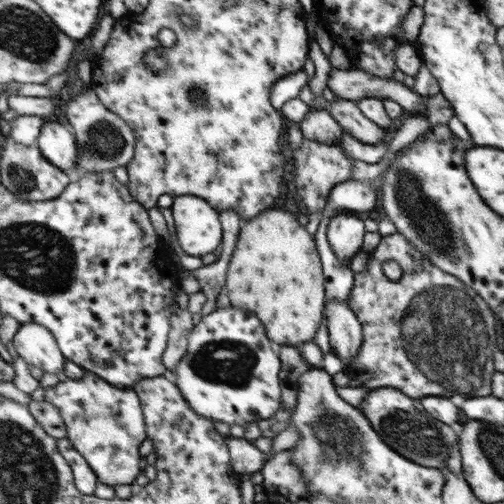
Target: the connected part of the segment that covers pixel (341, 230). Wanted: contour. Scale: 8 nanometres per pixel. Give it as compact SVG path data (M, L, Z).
M359 214L336 215L329 220L326 236L336 255L336 258L344 265L350 265L352 258L362 250L364 240L364 222Z

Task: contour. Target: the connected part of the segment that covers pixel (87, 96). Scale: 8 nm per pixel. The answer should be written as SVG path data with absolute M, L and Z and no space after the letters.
M91 87L74 96L66 104L66 118L76 137L77 166L82 174L110 172L118 166L126 166L136 154L136 134L131 125L102 102Z

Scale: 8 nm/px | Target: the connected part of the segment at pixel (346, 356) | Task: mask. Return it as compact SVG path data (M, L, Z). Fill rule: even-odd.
M333 300L327 304L329 346L346 366L358 355L362 345L362 327L357 316L346 302Z

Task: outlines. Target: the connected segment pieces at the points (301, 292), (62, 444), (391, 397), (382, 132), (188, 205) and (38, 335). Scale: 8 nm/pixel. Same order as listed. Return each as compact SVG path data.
M267 208L240 230L225 282L234 308L246 308L262 316L269 340L279 346L312 342L324 320L324 278L314 238L292 212Z
M66 437L58 440L57 448L61 449L61 455L72 466L73 481L76 482L77 489L82 494L93 495L100 482L90 469L86 459L70 444Z
M396 388L371 389L363 400L360 410L370 420L374 420L374 428L382 432L382 438L392 446L398 453L408 460L425 465L426 468L446 467L446 455L452 452L456 438L452 426L444 424L439 420L432 420L432 416L424 410L424 404L420 400L408 398L408 394L402 394Z
M333 100L327 105L327 111L341 124L346 134L360 142L378 145L386 137L387 130L366 118L355 101Z
M199 196L174 197L171 210L176 238L186 255L209 255L223 242L218 210L208 204Z
M34 322L20 323L11 347L28 365L63 378L65 356L61 354L54 336L45 326Z

